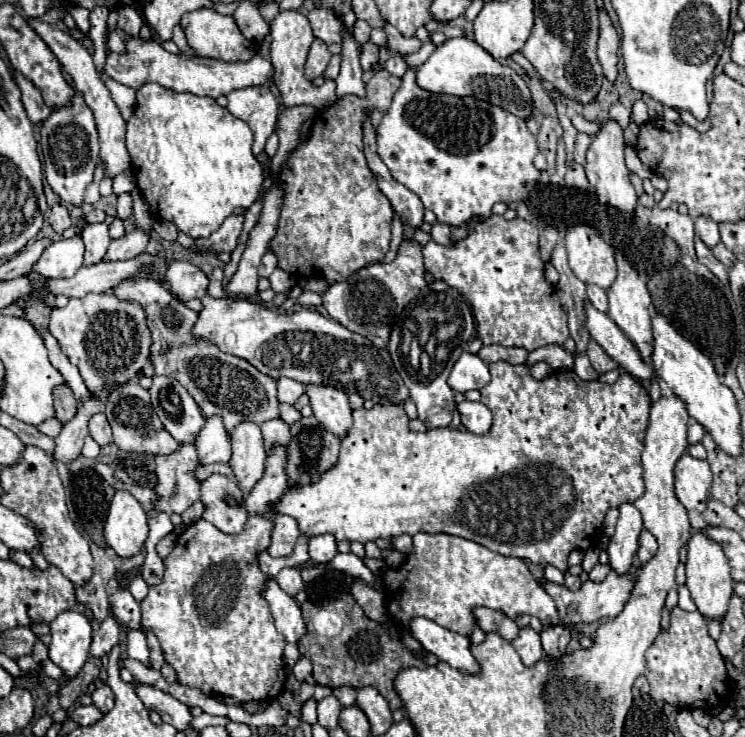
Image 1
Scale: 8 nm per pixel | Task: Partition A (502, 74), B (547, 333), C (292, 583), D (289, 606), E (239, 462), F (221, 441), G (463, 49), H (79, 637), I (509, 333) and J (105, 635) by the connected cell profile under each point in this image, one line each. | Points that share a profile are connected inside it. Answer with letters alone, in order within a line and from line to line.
A G
B I
C
D
E
F
H
J

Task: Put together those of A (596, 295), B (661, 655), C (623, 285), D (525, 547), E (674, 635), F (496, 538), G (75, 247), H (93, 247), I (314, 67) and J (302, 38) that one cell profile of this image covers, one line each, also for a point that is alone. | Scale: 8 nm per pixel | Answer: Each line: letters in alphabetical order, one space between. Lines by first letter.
A
B E
C
D F
G
H
I
J

